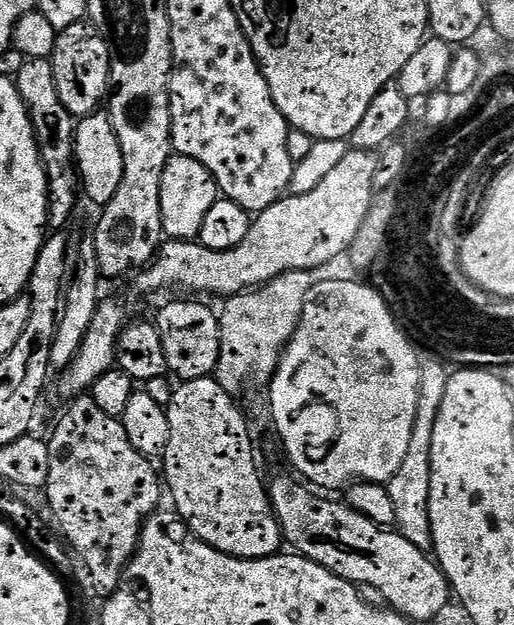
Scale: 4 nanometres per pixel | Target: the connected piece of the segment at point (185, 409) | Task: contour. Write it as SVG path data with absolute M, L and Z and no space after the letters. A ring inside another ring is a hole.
M211 376L180 383L174 389L172 400L166 406L169 418L169 446L161 457L161 472L165 484L171 487L174 511L188 524L191 532L207 545L231 557L256 560L274 556L284 547L283 531L271 506L268 485L259 477L255 465L255 448L251 445L251 432L241 409L235 405L236 397L223 389Z

